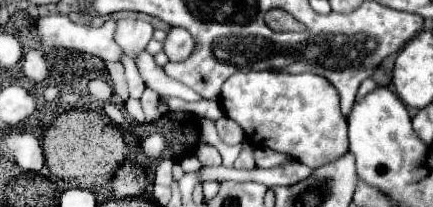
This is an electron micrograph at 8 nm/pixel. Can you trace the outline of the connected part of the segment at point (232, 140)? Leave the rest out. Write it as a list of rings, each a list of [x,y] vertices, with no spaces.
[[[221,116],[221,118],[215,122],[215,126],[217,126],[217,132],[219,132],[221,140],[227,142],[227,144],[241,144],[243,138],[245,138],[243,128],[241,128],[235,120],[231,120],[231,118],[227,118],[227,116]]]

